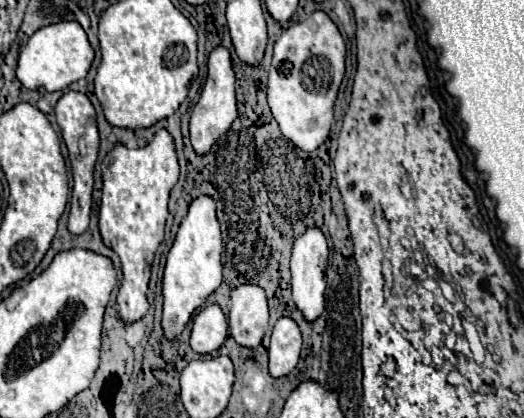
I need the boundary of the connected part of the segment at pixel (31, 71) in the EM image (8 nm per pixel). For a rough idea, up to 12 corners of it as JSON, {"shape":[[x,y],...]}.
{"shape":[[79,22],[39,28],[21,50],[29,90],[63,90],[95,52]]}

